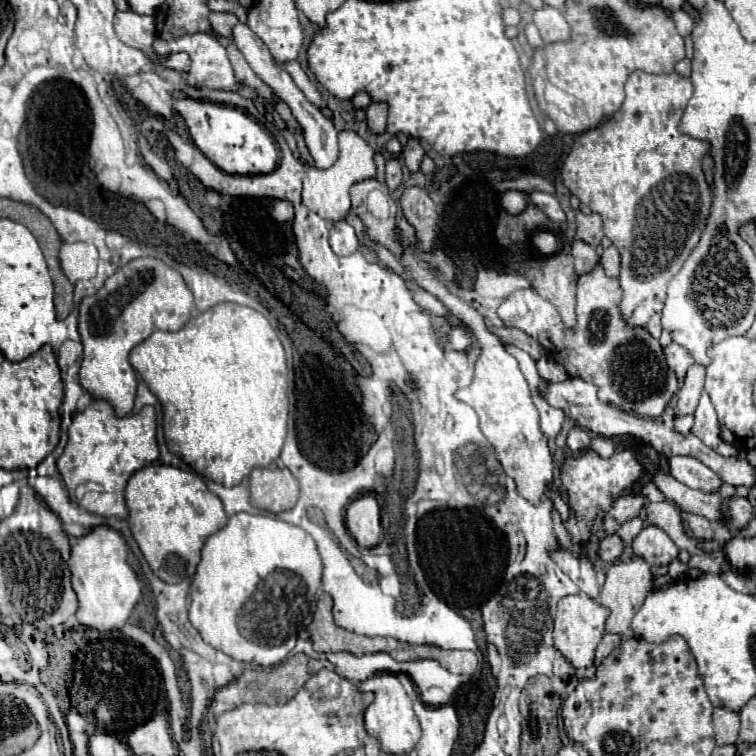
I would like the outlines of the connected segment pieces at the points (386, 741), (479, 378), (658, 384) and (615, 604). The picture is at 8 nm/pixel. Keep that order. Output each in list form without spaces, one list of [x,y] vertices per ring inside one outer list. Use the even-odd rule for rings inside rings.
[[[393,673],[375,675],[375,677],[367,679],[367,681],[363,681],[359,685],[359,689],[361,691],[373,691],[375,693],[373,703],[365,711],[367,733],[381,743],[381,749],[385,753],[393,753],[393,755],[407,755],[407,753],[411,753],[415,749],[417,741],[421,739],[421,727],[419,727],[417,715],[413,713],[411,699],[405,693],[405,689],[399,683],[399,679]]]
[[[405,251],[401,261],[411,271],[413,279],[425,291],[435,295],[465,327],[473,331],[477,345],[481,345],[481,355],[475,363],[475,379],[469,387],[459,389],[455,397],[469,403],[477,411],[481,419],[481,431],[485,433],[487,441],[495,447],[497,459],[501,461],[505,473],[515,479],[519,495],[523,495],[525,499],[537,505],[541,497],[547,493],[547,483],[553,481],[553,455],[551,455],[547,437],[539,429],[539,411],[531,401],[531,391],[519,369],[517,359],[507,351],[505,343],[485,327],[483,317],[473,307],[469,307],[465,301],[455,297],[439,281],[437,275],[433,275],[425,265],[421,265],[417,257],[413,255],[413,251]]]
[[[597,265],[591,273],[579,275],[577,281],[577,325],[573,329],[565,329],[557,309],[543,297],[537,295],[535,289],[519,289],[513,295],[509,295],[501,307],[499,317],[507,327],[517,327],[531,337],[535,337],[545,349],[551,349],[549,355],[555,357],[559,363],[565,365],[567,373],[571,377],[579,377],[583,381],[589,381],[597,385],[599,399],[605,403],[611,403],[623,411],[633,411],[641,417],[661,417],[663,411],[669,407],[669,401],[675,397],[677,391],[677,379],[665,377],[667,375],[667,363],[663,349],[657,339],[653,339],[645,329],[641,327],[629,327],[619,313],[619,301],[621,301],[621,287],[619,281],[613,277],[607,277],[603,267]]]
[[[633,555],[631,559],[615,561],[607,571],[607,581],[601,589],[601,595],[597,597],[597,601],[601,601],[601,605],[611,609],[611,615],[607,617],[605,631],[607,633],[633,635],[631,619],[637,613],[637,609],[643,605],[643,601],[645,601],[645,597],[649,595],[651,589],[653,589],[653,573],[651,573],[651,565],[643,557]]]

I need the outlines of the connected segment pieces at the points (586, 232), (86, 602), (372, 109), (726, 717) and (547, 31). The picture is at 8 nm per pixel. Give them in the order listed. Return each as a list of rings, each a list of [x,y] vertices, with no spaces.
[[[581,211],[577,213],[577,239],[597,247],[603,239],[603,221],[601,215],[591,213],[591,215],[583,215]]]
[[[107,525],[93,527],[87,535],[79,537],[75,547],[71,547],[69,569],[71,585],[79,599],[77,621],[97,631],[121,629],[141,599],[141,583],[127,565],[127,543],[123,535]]]
[[[371,103],[367,107],[369,131],[379,135],[379,133],[385,131],[385,123],[387,123],[387,107],[385,107],[385,103]]]
[[[715,707],[713,709],[713,725],[715,725],[717,745],[737,743],[739,713],[735,713],[731,709],[725,709],[725,707]]]
[[[543,7],[533,13],[533,23],[539,27],[539,33],[545,43],[557,43],[557,41],[569,41],[571,29],[565,21],[563,13],[553,7]]]

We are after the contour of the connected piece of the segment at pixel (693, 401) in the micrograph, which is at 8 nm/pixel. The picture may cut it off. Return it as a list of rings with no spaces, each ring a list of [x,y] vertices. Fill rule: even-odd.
[[[691,365],[683,387],[677,391],[677,405],[675,405],[677,417],[695,413],[697,401],[703,393],[703,383],[705,383],[705,367],[703,365]]]

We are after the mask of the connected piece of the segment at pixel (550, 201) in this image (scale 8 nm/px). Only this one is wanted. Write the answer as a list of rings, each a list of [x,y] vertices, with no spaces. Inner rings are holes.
[[[533,191],[533,193],[529,195],[529,199],[531,199],[531,203],[535,203],[549,219],[561,221],[561,223],[567,221],[567,219],[565,219],[565,211],[561,209],[557,197],[553,197],[553,195],[549,195],[549,193],[543,193],[543,191]]]

